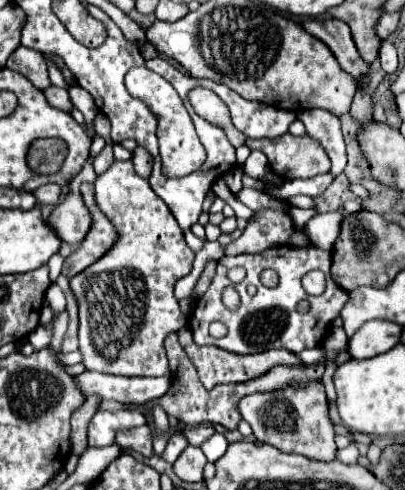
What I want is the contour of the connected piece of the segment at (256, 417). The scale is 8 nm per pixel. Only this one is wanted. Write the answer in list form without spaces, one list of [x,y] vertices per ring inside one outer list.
[[[321,381],[311,383],[307,389],[285,389],[281,393],[247,395],[239,403],[239,411],[261,443],[269,443],[285,453],[299,453],[313,461],[329,463],[337,459],[335,433],[331,427],[325,387]]]

